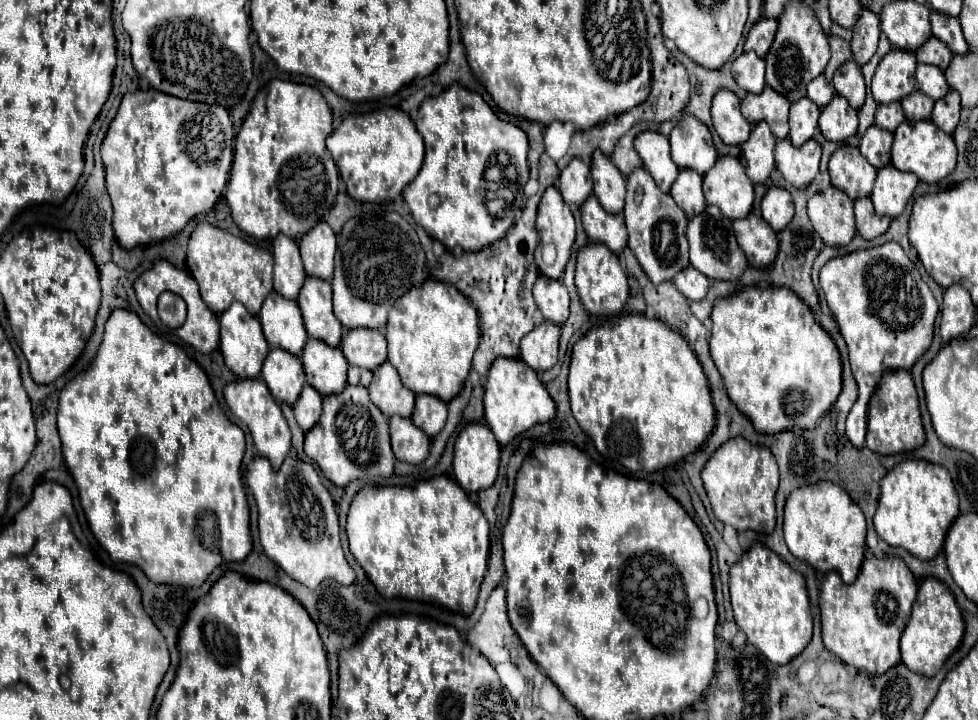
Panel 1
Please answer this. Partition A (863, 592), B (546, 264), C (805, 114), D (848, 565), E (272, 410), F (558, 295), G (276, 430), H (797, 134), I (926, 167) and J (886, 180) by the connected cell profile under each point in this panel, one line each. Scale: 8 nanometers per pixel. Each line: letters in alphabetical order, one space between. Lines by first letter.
A
B
C H
D
E G
F
I
J

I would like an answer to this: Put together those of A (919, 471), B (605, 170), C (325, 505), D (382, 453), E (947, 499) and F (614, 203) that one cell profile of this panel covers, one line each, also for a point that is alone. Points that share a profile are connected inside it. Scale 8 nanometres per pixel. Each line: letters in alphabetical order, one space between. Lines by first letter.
A E
B F
C
D

